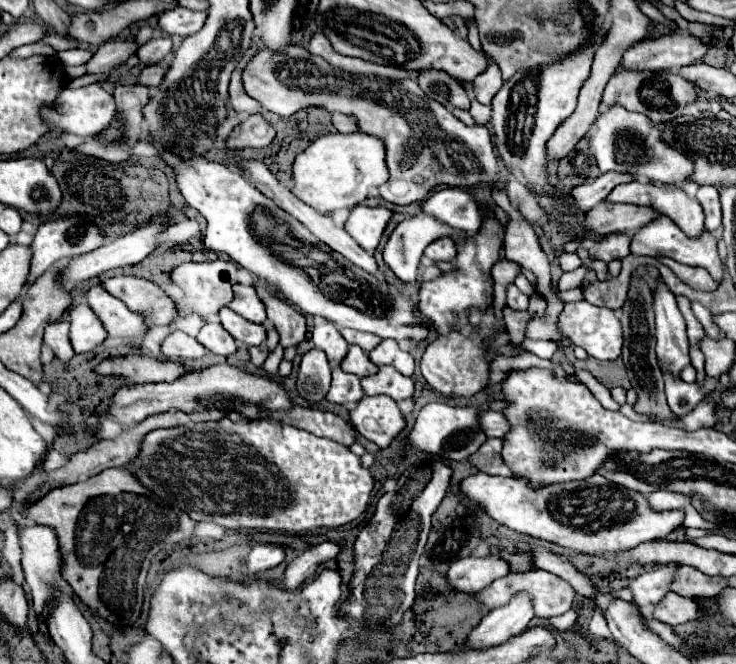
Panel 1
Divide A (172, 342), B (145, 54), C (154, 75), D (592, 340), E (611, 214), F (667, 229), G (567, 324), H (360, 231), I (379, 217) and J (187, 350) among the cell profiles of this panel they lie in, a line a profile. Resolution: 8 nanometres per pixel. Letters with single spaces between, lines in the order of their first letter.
A J
B
C
D G
E
F
H I

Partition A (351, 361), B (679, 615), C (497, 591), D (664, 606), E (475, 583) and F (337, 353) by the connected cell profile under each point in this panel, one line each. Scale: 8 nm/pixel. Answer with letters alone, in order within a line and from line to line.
A
B D
C
E
F

